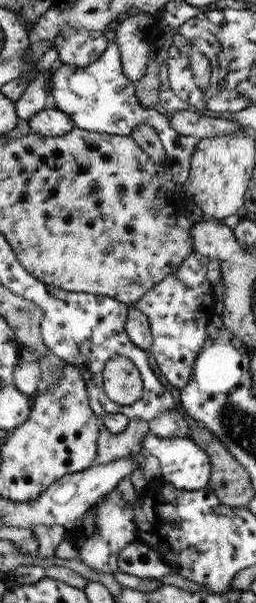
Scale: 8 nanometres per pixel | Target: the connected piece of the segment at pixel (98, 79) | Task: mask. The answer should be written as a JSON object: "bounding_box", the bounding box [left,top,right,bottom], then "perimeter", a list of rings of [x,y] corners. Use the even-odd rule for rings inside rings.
{"bounding_box":[48,28,198,187],"perimeter":[[[112,28],[109,31],[109,46],[100,58],[85,69],[73,69],[61,63],[51,69],[51,101],[48,106],[65,111],[73,119],[75,128],[113,134],[117,136],[131,136],[135,128],[141,124],[151,126],[161,139],[166,152],[166,163],[172,170],[173,180],[181,187],[187,182],[190,173],[190,162],[195,151],[198,138],[177,134],[169,118],[160,108],[145,107],[139,103],[136,95],[136,86],[133,81],[123,74],[120,60],[119,46],[112,37]]]}

